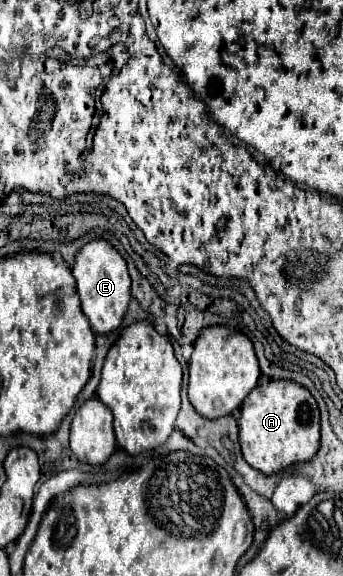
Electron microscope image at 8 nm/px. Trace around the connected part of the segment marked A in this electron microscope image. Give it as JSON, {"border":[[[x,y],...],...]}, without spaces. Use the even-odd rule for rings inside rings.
{"border":[[[262,380],[240,408],[240,446],[244,460],[262,474],[310,462],[320,448],[320,410],[314,396],[290,380]]]}

